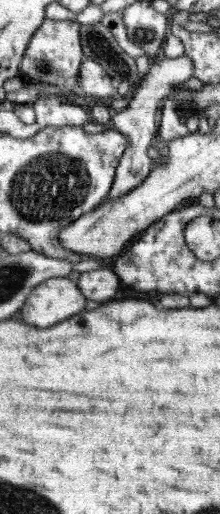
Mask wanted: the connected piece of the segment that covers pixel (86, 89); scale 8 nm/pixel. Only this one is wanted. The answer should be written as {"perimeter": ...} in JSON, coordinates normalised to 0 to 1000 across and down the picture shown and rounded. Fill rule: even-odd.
{"perimeter":[[[414,113],[386,115],[368,134],[368,179],[423,185],[455,195],[545,191],[550,185],[505,167],[505,148]]]}

